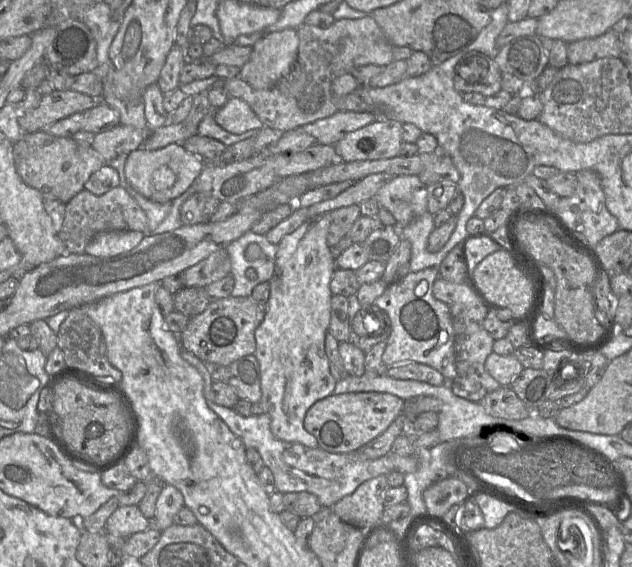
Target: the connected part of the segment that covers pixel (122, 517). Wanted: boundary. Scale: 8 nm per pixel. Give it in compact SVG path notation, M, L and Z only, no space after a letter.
M137 505L119 506L107 519L105 532L128 538L129 536L146 531L150 528L148 520Z

